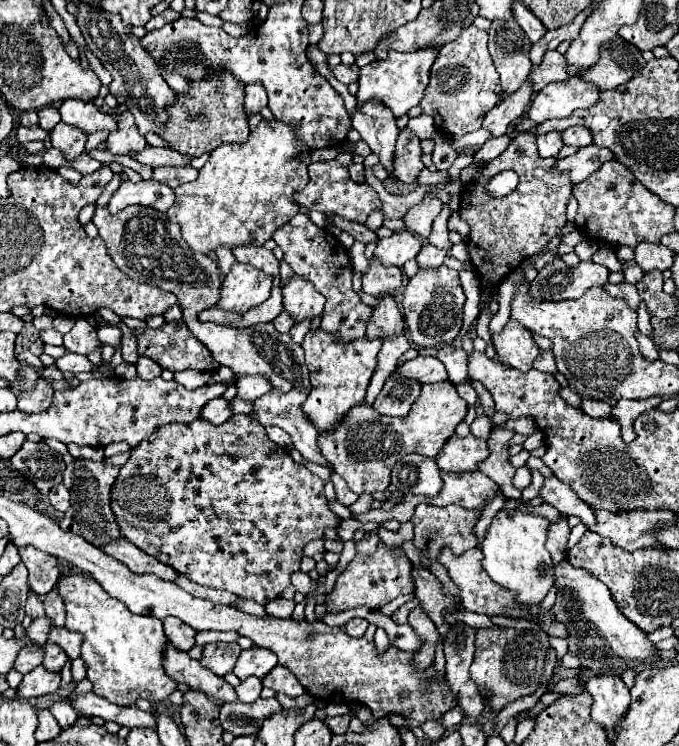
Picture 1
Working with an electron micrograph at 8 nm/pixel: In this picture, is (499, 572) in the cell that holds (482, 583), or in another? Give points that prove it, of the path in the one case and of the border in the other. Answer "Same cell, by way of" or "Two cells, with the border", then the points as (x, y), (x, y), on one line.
Two cells, with the border (480, 548), (483, 552), (482, 566), (488, 573), (488, 576), (502, 588), (514, 591), (518, 604), (528, 608), (539, 607)

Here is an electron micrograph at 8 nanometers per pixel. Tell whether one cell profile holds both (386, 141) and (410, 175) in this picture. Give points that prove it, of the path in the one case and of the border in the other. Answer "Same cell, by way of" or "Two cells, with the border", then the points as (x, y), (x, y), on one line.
Two cells, with the border (397, 180), (395, 173), (393, 173), (393, 157), (395, 157), (397, 137), (400, 135), (401, 130)

